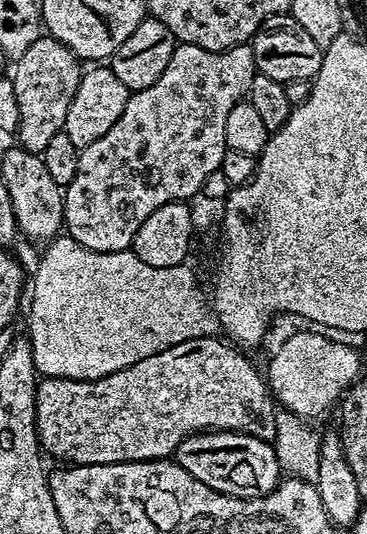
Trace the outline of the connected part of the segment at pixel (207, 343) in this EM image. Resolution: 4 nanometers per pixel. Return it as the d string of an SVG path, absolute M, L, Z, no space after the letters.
M219 337L190 339L187 342L170 346L170 350L162 350L158 354L150 354L150 358L142 358L142 362L134 362L134 366L126 366L126 370L118 370L106 378L97 380L71 380L70 378L44 378L36 385L36 433L40 435L40 447L49 457L57 456L69 465L77 464L129 464L139 460L163 460L175 453L183 440L201 431L247 432L259 440L271 443L277 436L277 405L270 395L265 377L244 356L243 351L230 345Z

